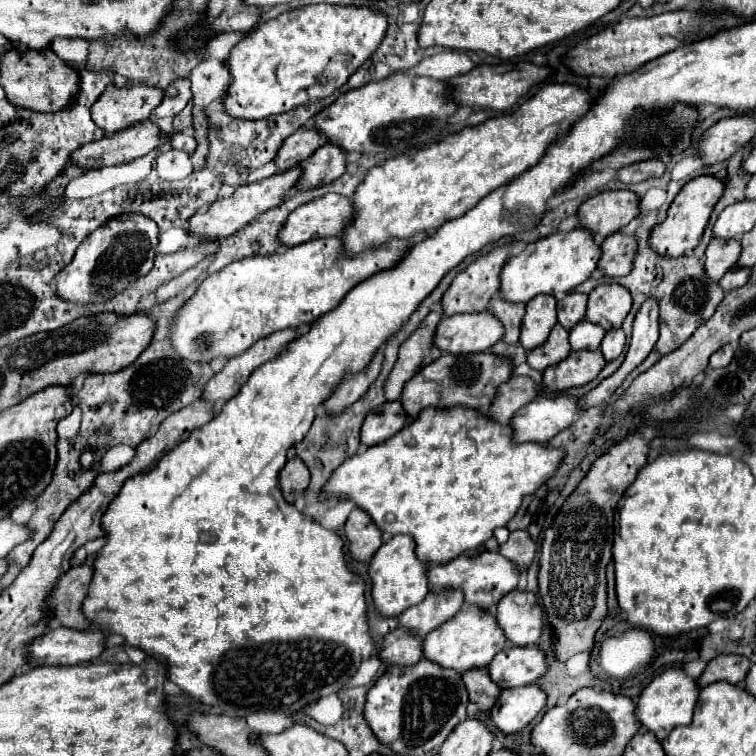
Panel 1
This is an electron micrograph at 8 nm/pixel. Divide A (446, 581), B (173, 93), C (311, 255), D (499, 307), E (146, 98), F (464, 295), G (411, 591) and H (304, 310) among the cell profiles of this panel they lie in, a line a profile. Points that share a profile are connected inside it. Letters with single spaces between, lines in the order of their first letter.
A
B
C H
D
E
F
G

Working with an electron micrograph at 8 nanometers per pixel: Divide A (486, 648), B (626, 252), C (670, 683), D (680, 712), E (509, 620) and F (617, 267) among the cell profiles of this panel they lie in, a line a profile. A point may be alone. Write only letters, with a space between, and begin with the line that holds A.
A
B F
C D
E

